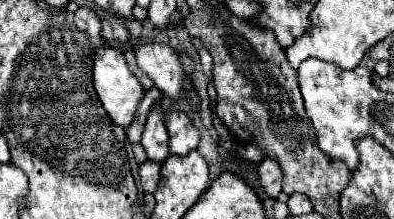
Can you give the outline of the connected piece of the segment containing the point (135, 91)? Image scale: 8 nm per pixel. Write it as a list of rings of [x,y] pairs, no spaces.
[[[101,47],[97,53],[95,53],[95,67],[93,67],[93,85],[95,85],[95,91],[97,91],[97,97],[99,101],[103,103],[105,111],[109,113],[109,117],[121,125],[121,127],[129,127],[133,117],[135,117],[135,111],[143,99],[143,87],[141,83],[137,81],[137,77],[131,73],[123,53],[115,47]]]

